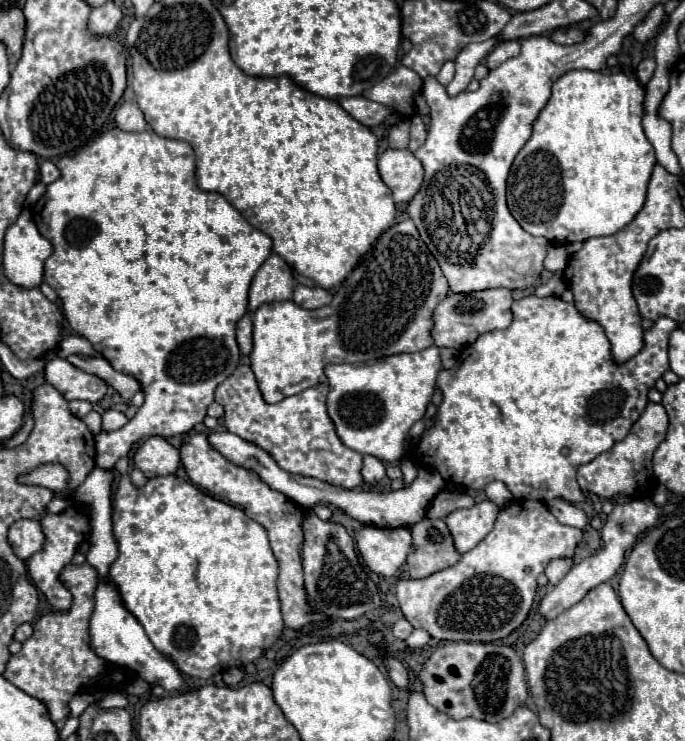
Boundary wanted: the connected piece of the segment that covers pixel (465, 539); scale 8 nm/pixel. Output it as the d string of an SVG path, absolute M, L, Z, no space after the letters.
M489 499L477 501L469 509L457 509L449 513L445 523L455 539L457 549L461 553L467 553L469 549L473 549L493 529L497 513L499 513L499 507Z

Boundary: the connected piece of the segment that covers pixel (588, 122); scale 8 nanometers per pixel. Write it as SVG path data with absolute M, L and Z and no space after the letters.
M605 67L601 71L587 71L587 69L575 69L575 71L567 71L565 75L561 75L555 83L553 83L553 95L547 101L547 105L541 109L535 125L533 125L533 135L531 139L523 145L523 149L519 151L519 155L513 161L509 179L507 179L507 203L509 203L509 211L511 215L519 221L519 225L537 237L545 237L553 243L573 243L573 241L587 241L591 237L601 237L601 235L613 235L619 229L623 229L643 207L645 203L645 193L647 193L647 183L651 177L651 171L657 163L655 157L655 149L653 145L647 141L643 127L641 127L641 117L643 117L643 99L645 99L645 89L641 87L641 83L637 81L637 77L631 71L623 71L619 67Z

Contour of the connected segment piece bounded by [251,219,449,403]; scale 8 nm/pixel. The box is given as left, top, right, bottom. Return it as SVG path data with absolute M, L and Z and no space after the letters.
M411 219L399 221L387 229L371 253L349 273L349 277L337 287L333 301L321 309L303 309L293 301L265 303L253 315L253 353L251 369L261 385L263 397L269 403L277 403L289 395L297 395L309 387L325 381L325 365L329 363L365 363L397 353L421 351L433 345L433 311L439 301L449 293L449 283L421 241L417 227Z

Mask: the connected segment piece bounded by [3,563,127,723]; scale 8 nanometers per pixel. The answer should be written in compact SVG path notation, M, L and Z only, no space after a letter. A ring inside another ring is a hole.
M87 563L79 567L67 565L61 571L61 581L73 595L71 609L43 615L35 623L33 635L23 641L23 649L17 655L11 655L3 673L7 681L15 683L27 695L45 701L55 723L69 717L69 701L79 691L113 693L121 691L121 687L127 683L127 671L101 659L89 645L89 603L93 603L93 593L97 587L95 569Z

